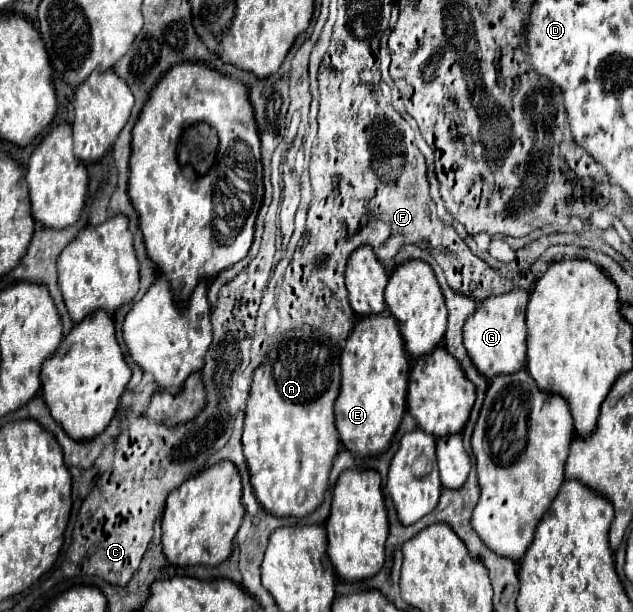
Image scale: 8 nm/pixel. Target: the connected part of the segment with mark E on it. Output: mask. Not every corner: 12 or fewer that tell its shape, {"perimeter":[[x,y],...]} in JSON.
{"perimeter":[[390,314],[346,340],[334,408],[354,456],[388,450],[410,366]]}

